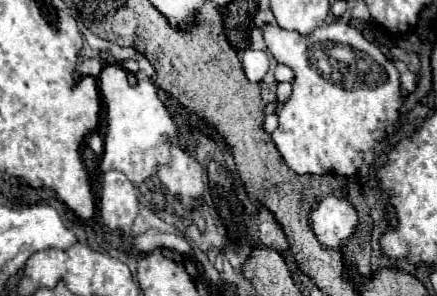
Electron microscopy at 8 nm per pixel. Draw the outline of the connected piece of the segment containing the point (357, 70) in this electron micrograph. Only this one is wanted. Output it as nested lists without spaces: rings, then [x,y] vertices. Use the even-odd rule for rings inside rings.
[[[336,20],[318,26],[308,36],[286,32],[278,26],[264,26],[264,40],[272,56],[280,64],[286,64],[296,72],[296,78],[292,82],[292,98],[278,112],[280,126],[272,132],[272,140],[286,164],[296,174],[324,174],[334,170],[342,176],[358,174],[364,180],[372,160],[384,150],[386,136],[394,132],[394,124],[400,120],[398,108],[402,106],[402,94],[396,66],[354,26]]]

